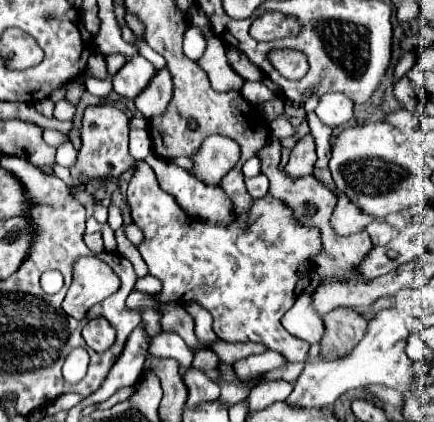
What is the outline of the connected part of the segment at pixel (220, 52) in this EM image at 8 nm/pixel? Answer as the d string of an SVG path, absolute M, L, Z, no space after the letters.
M211 37L207 39L207 49L205 55L197 61L209 75L211 87L217 91L241 91L245 79L239 77L227 63L225 57L225 45L219 37Z

